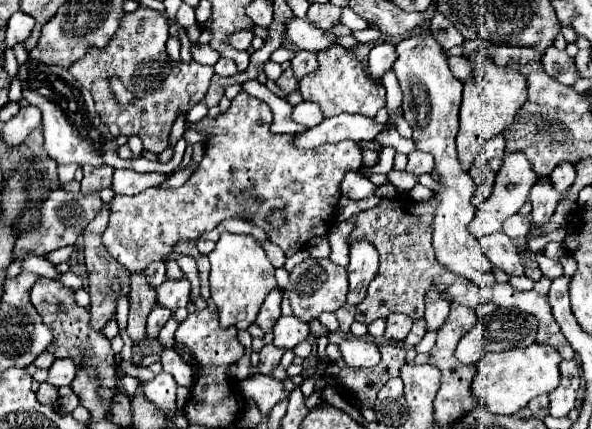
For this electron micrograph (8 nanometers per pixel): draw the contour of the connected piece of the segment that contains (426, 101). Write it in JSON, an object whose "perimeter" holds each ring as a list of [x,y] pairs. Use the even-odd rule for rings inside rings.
{"perimeter":[[[422,31],[420,35],[402,39],[396,45],[398,59],[394,63],[394,71],[400,83],[400,89],[404,93],[402,99],[402,115],[410,123],[420,151],[432,153],[436,159],[436,171],[440,173],[440,181],[446,185],[442,191],[438,191],[440,207],[434,217],[434,251],[436,259],[452,273],[464,277],[464,279],[476,279],[478,275],[492,273],[492,263],[486,259],[486,253],[482,251],[480,243],[470,235],[468,225],[474,219],[474,205],[470,201],[474,193],[474,181],[470,173],[462,171],[458,157],[456,157],[456,133],[458,133],[458,109],[462,101],[462,83],[454,79],[454,75],[448,69],[448,59],[444,55],[444,49],[434,39],[432,31]]]}

